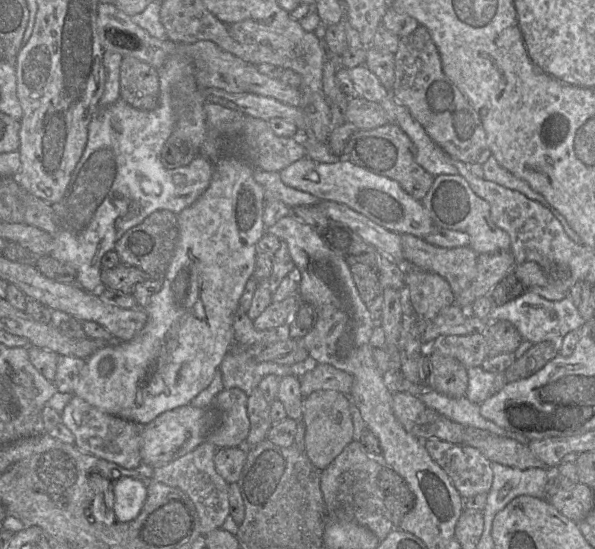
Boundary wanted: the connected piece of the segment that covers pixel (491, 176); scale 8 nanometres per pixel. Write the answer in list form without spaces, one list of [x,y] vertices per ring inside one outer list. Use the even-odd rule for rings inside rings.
[[[491,155],[483,164],[483,171],[483,178],[486,180],[495,182],[508,189],[519,191],[528,198],[540,202],[553,213],[553,215],[561,222],[563,227],[571,227],[566,218],[556,208],[549,204],[540,193],[533,190],[527,182],[515,177],[508,170],[501,167],[494,156]]]

